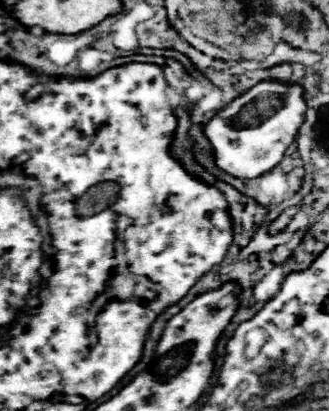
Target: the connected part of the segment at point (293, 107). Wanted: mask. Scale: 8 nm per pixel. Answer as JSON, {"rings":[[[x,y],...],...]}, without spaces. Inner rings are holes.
{"rings":[[[262,81],[242,93],[204,125],[204,137],[210,143],[212,159],[218,169],[238,179],[260,177],[274,169],[288,145],[294,141],[298,127],[304,121],[306,101],[300,85],[284,85],[280,81]]]}

